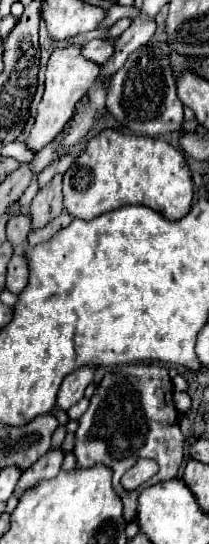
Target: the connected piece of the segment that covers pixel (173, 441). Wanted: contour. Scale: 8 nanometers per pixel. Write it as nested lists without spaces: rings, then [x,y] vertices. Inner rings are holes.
[[[120,364],[120,366],[114,366],[110,370],[110,374],[106,374],[106,378],[96,386],[96,392],[90,398],[88,410],[80,416],[80,426],[76,430],[76,446],[74,446],[78,468],[88,468],[92,464],[102,462],[102,464],[106,464],[114,470],[114,490],[124,502],[126,522],[130,522],[136,516],[136,504],[138,504],[140,490],[144,486],[152,486],[152,484],[158,484],[158,482],[164,482],[164,480],[172,480],[178,474],[178,468],[184,460],[184,438],[182,438],[182,432],[180,432],[180,426],[178,426],[178,416],[180,414],[174,406],[172,394],[174,394],[174,386],[172,386],[172,380],[168,376],[168,368],[164,368],[164,366],[162,368],[160,366],[144,366],[144,364]],[[140,458],[154,460],[160,466],[160,470],[144,486],[128,492],[128,490],[122,488],[120,478]]]

